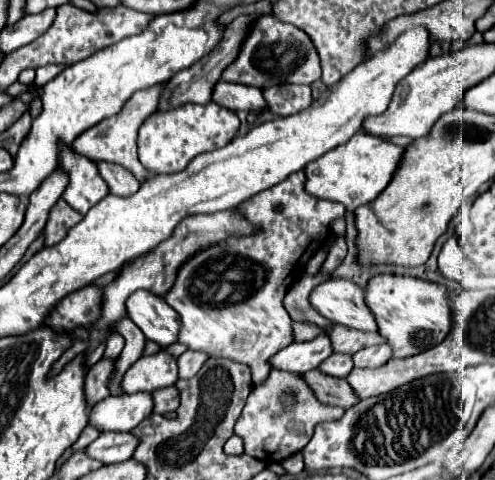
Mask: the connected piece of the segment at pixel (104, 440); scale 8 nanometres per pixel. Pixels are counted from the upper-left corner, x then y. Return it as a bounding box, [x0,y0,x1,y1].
[87,431,139,463]

